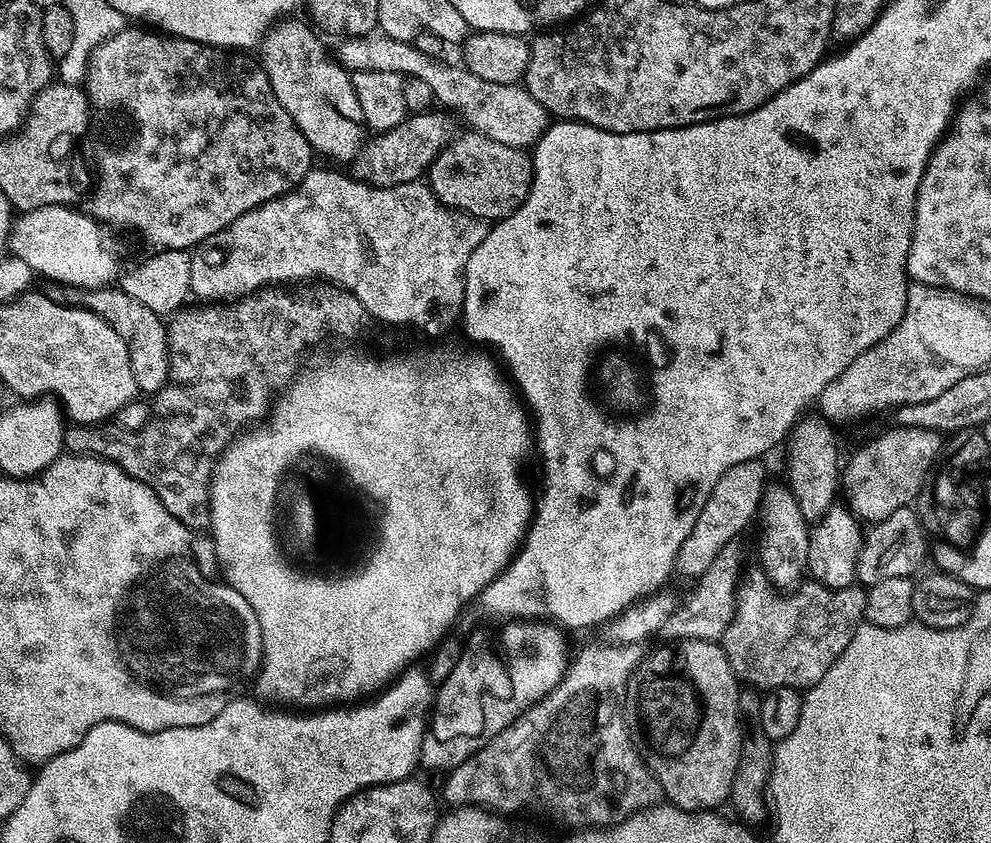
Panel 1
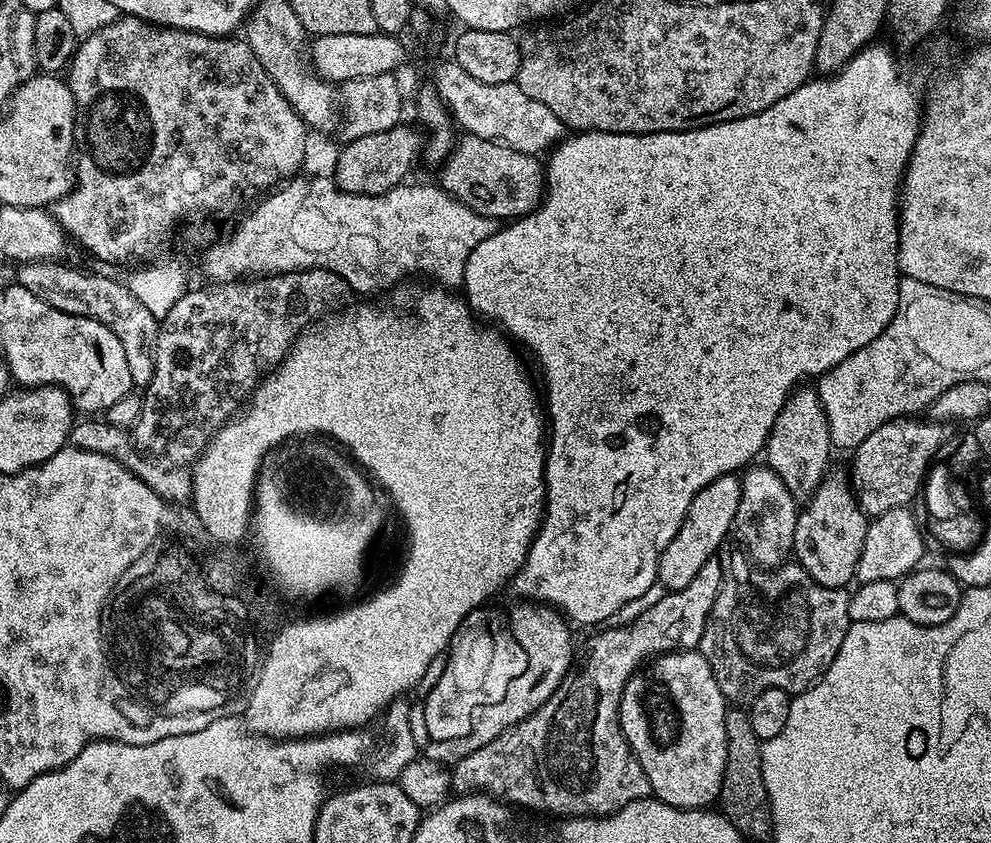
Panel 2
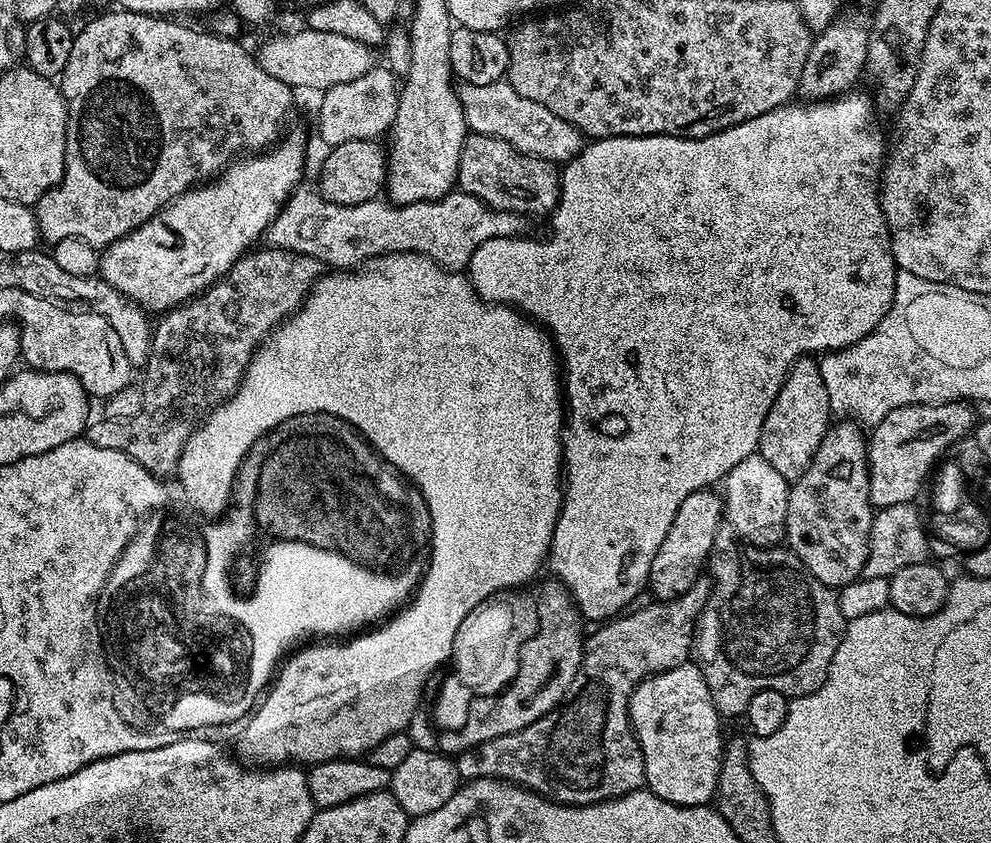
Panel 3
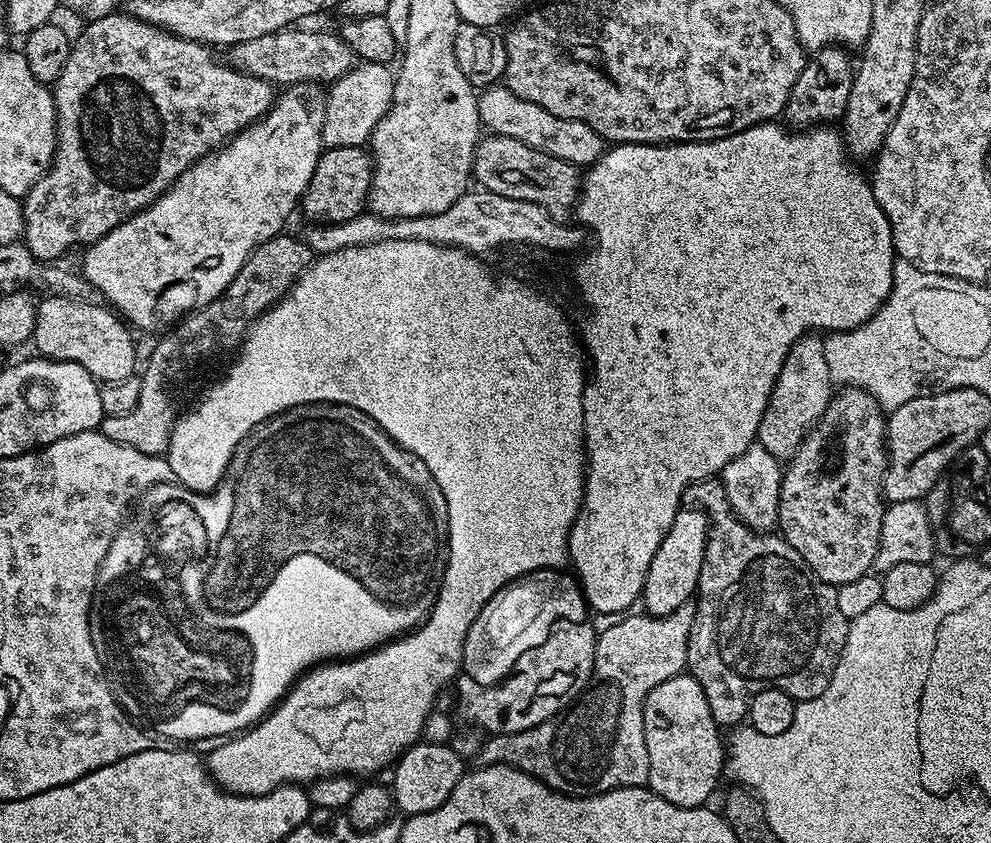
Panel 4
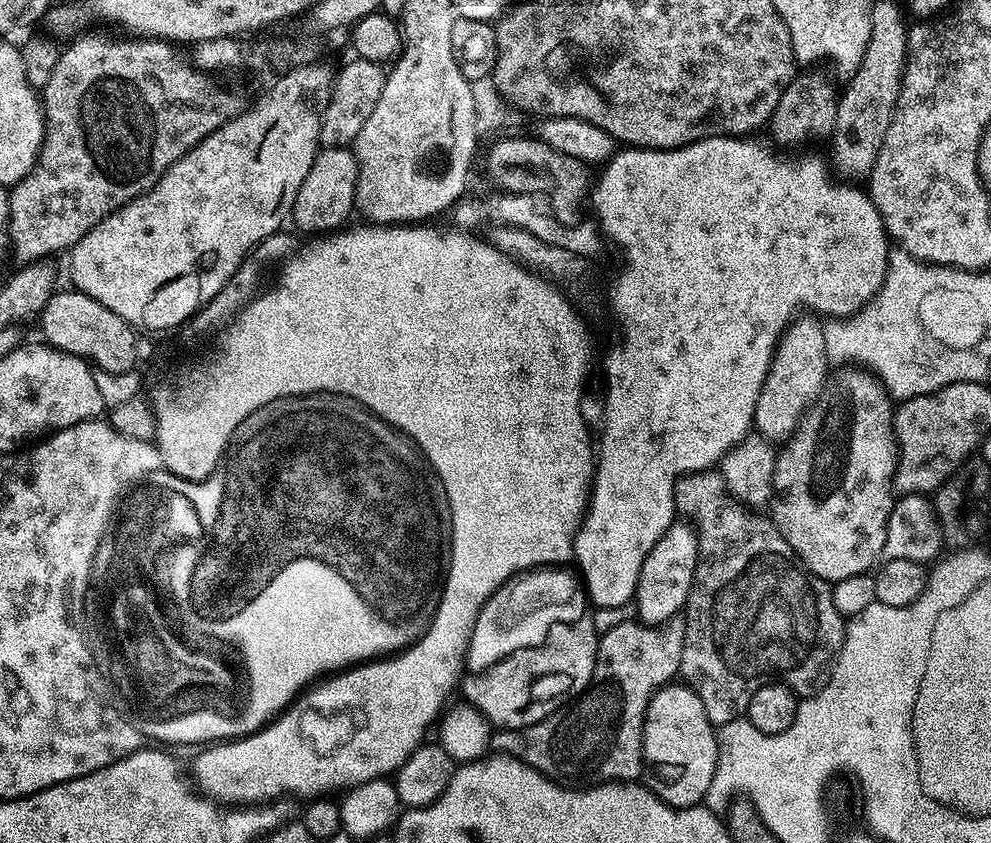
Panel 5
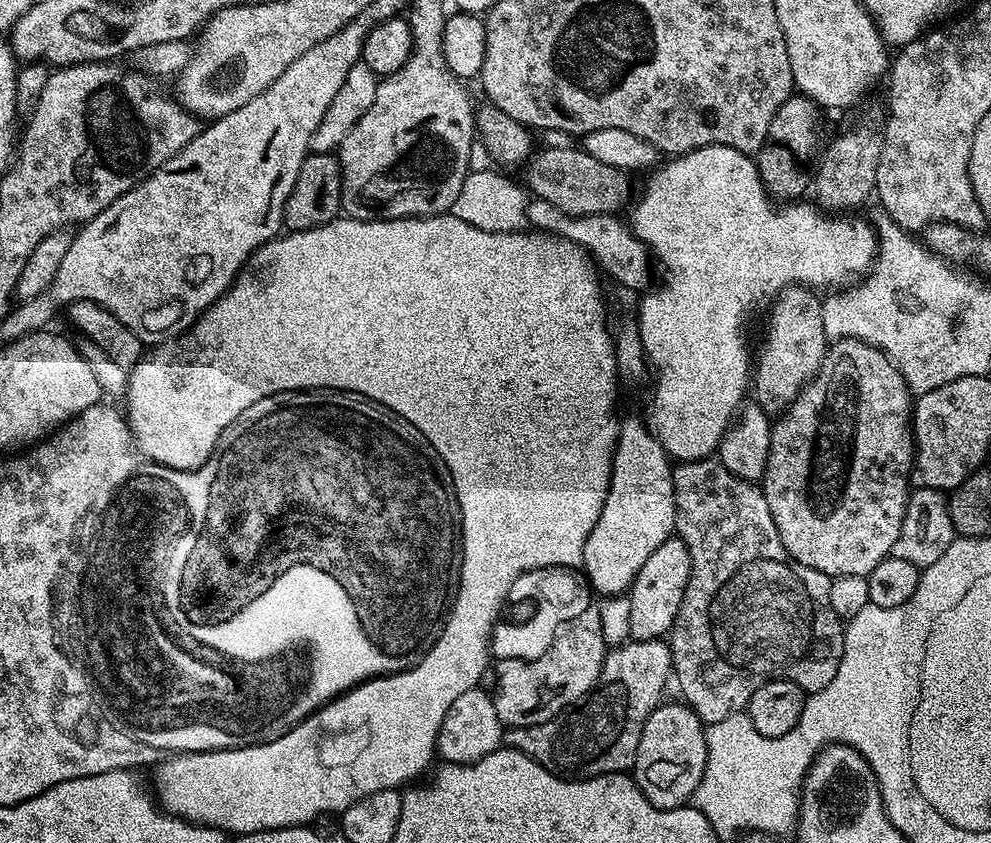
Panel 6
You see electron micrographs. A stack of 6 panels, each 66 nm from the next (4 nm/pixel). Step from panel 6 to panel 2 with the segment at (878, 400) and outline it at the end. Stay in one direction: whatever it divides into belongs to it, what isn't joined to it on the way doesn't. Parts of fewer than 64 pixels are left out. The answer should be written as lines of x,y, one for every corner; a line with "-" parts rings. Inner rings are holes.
825,475
812,497
799,509
792,552
810,578
827,588
844,588
853,583
870,520
860,509
851,483
845,477
843,480
832,475

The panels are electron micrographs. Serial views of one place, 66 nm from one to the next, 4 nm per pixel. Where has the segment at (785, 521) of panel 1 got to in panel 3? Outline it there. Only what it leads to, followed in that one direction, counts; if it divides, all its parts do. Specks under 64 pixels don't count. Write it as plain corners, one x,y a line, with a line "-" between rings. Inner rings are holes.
752,453
738,462
725,476
722,499
725,519
734,528
733,533
751,547
775,547
785,539
786,511
789,506
790,482
758,453

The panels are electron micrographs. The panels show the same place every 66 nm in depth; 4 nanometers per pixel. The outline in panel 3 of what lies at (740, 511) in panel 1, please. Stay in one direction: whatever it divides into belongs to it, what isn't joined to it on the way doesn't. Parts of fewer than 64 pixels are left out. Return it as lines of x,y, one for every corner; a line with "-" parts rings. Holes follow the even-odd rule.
700,488
691,492
678,506
678,514
674,514
674,522
670,522
670,530
666,530
666,538
662,538
662,546
658,546
658,554
654,554
654,562
650,566
647,591
653,592
657,601
673,600
694,582
701,579
705,571
708,557
712,555
712,547
717,536
721,535
722,517
725,515
725,503
708,488

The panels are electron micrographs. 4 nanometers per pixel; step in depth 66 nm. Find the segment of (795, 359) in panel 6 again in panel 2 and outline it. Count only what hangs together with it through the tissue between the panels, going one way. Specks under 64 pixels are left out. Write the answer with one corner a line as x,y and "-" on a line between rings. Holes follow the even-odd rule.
808,386
797,387
789,395
788,401
785,402
783,410
778,414
778,418
770,430
766,445
767,467
776,472
778,478
786,484
786,489
790,490
790,494
798,502
807,502
812,497
812,493
816,491
818,485
824,481
825,475
829,471
828,455
834,452
832,432
828,429
828,419
820,401
820,393
815,387
804,387

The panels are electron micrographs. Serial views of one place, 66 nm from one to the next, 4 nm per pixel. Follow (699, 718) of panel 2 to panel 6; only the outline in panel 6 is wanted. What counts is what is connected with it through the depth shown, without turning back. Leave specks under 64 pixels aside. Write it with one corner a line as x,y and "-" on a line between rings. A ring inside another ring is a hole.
683,702
661,703
652,711
650,718
646,718
646,722
642,726
642,738
638,742
634,779
636,785
642,790
642,794
646,794
646,798
655,808
685,807
696,793
696,787
702,778
708,757
704,729
705,725
696,717
696,711

